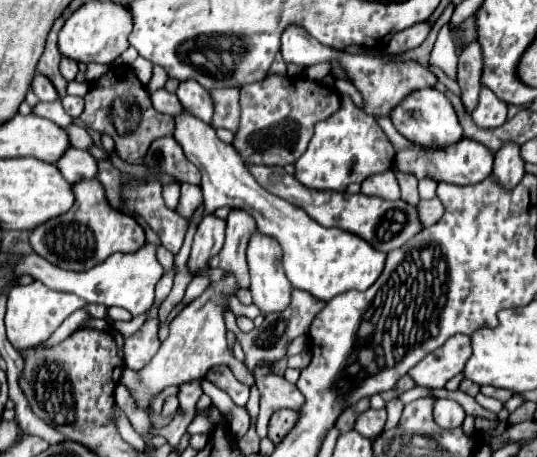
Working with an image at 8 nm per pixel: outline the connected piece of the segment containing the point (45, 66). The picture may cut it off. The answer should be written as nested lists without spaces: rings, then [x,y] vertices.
[[[60,17],[60,19],[54,23],[54,27],[52,27],[52,31],[50,31],[50,35],[48,35],[48,41],[46,41],[46,49],[44,49],[44,53],[42,53],[40,61],[38,61],[38,67],[36,67],[38,73],[46,75],[46,77],[52,81],[52,85],[56,87],[56,91],[58,91],[60,97],[66,95],[66,79],[64,79],[64,77],[60,75],[60,71],[58,71],[58,63],[60,63],[62,55],[60,55],[58,45],[56,45],[58,31],[62,29],[62,25],[64,25],[64,17]]]

